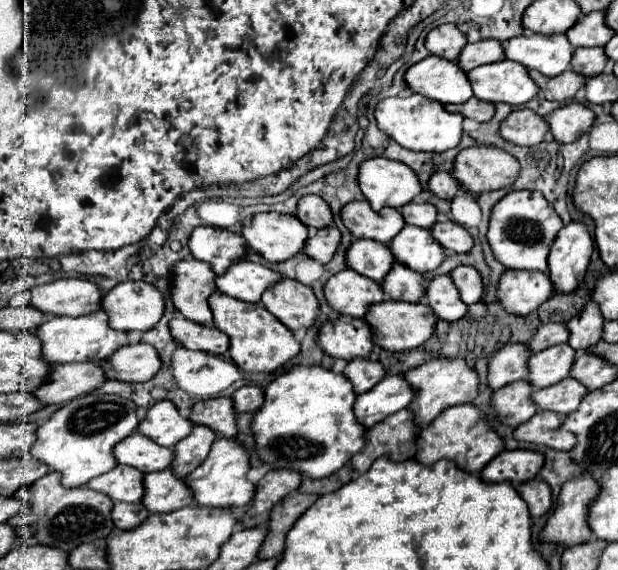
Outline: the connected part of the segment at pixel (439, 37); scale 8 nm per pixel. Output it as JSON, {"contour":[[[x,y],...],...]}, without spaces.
{"contour":[[[439,25],[431,29],[425,39],[427,51],[447,61],[455,61],[465,43],[467,43],[467,37],[455,25]]]}

